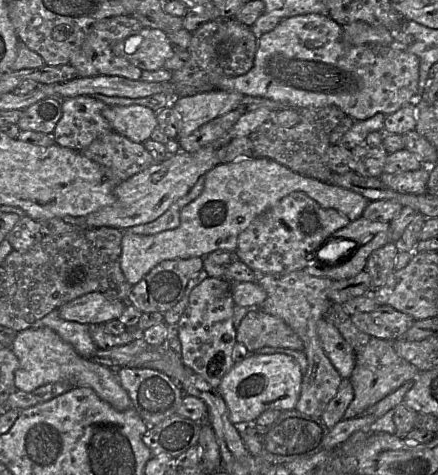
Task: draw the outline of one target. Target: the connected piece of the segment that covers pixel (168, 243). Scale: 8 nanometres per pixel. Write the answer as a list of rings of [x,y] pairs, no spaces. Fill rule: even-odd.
[[[241,158],[220,163],[205,174],[201,194],[182,208],[177,228],[153,235],[123,233],[121,270],[133,286],[164,260],[204,258],[218,249],[235,253],[238,235],[257,216],[295,191],[304,192],[322,208],[335,209],[350,221],[360,218],[369,203],[359,193],[303,176],[268,158]]]

